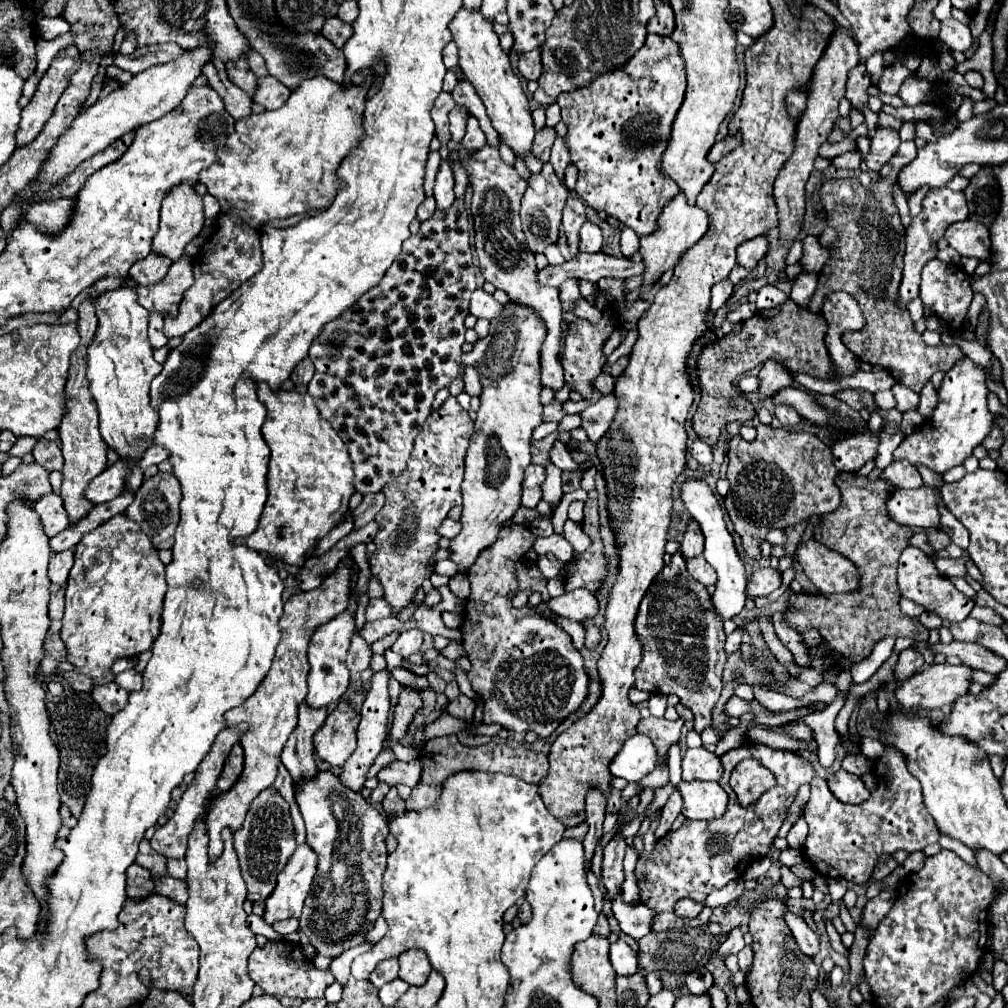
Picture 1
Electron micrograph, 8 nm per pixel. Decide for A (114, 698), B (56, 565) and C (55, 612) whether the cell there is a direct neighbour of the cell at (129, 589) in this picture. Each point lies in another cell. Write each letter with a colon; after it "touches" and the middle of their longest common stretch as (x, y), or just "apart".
A: touches (104, 684)
B: touches (71, 567)
C: touches (64, 603)

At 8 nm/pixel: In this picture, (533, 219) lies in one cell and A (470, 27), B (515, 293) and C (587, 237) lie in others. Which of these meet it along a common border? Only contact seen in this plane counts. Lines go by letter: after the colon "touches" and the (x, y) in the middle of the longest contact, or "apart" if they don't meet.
A: touches (538, 172)
B: touches (522, 221)
C: apart

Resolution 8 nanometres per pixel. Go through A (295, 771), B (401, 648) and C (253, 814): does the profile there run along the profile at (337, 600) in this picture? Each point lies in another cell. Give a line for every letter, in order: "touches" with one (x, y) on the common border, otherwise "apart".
A: touches (292, 731)
B: apart
C: touches (251, 804)

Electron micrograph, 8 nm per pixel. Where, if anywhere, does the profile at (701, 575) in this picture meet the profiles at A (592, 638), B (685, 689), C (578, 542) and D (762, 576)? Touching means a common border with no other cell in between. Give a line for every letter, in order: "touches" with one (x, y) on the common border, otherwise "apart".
A: apart
B: touches (693, 577)
C: apart
D: apart

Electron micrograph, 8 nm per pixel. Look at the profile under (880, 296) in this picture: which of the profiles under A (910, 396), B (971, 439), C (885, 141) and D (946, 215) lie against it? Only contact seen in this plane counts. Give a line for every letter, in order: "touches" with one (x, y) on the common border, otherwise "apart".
A: touches (908, 387)
B: touches (954, 363)
C: touches (892, 155)
D: touches (902, 274)

